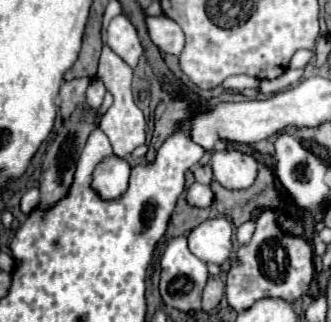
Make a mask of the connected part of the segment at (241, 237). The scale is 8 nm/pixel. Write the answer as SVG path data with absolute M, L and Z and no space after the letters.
M252 220L244 222L242 226L238 226L236 228L236 240L238 240L238 244L246 244L252 238L252 234L254 234L254 222Z

